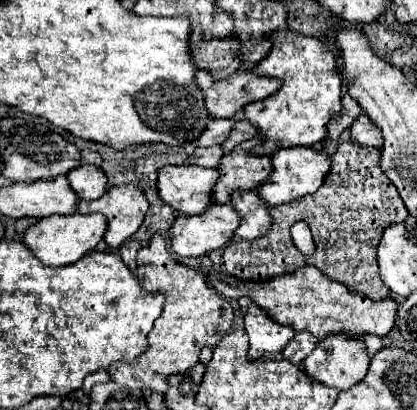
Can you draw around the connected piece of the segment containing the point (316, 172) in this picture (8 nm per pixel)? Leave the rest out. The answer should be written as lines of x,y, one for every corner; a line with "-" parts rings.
315,147
279,149
279,151
275,151
275,155
273,155
273,173
271,173
271,177
259,187
259,195
263,195
263,201
265,201
269,207
295,201
295,199
299,199
299,197
303,197
303,195
315,193
315,191
323,185
329,169
331,169
331,161
329,161
329,155
327,155
325,149
315,149

